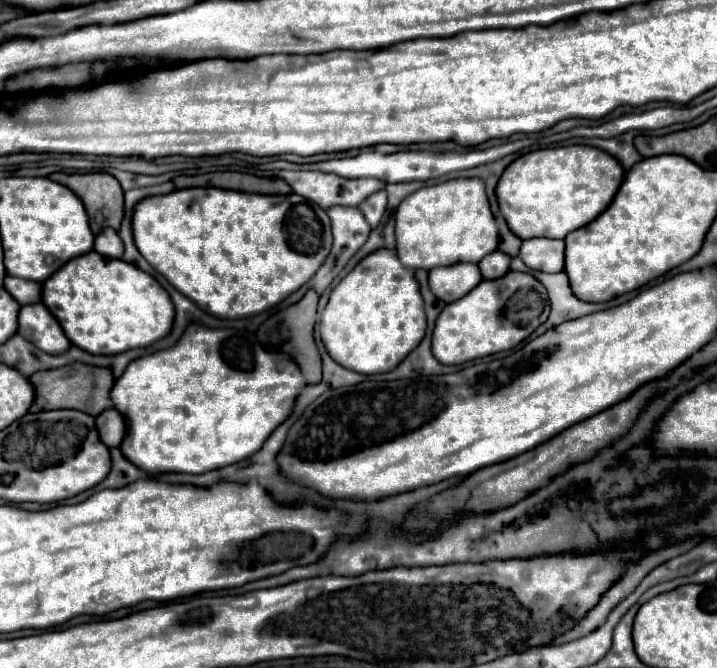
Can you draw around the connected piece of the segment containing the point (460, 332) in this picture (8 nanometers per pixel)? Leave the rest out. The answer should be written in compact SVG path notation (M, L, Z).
M507 272L501 278L483 280L477 288L443 308L433 330L433 354L441 364L463 364L511 350L547 320L549 310L547 290L533 274Z

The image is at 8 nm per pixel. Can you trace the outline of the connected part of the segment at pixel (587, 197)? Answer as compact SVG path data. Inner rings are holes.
M561 146L561 148L545 148L529 152L515 162L511 162L499 184L497 184L497 200L501 214L505 216L513 234L521 240L527 238L565 238L569 232L593 222L613 200L615 192L623 182L625 170L617 158L609 152L599 150L595 146Z

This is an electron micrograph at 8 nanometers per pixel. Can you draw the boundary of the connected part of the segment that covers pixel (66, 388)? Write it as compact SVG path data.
M73 362L65 368L55 368L55 370L45 370L45 372L35 372L29 378L35 386L35 402L29 408L31 412L41 412L41 410L57 410L57 408L73 408L81 412L89 412L91 416L99 416L103 410L111 408L111 398L109 392L113 388L113 374L109 368L99 368L83 362Z

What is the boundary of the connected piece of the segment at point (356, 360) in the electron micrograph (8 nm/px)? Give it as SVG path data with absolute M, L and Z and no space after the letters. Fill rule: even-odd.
M389 248L367 254L335 286L319 326L321 340L333 360L361 374L381 374L397 368L419 346L425 330L427 318L415 270L405 268L397 252Z

